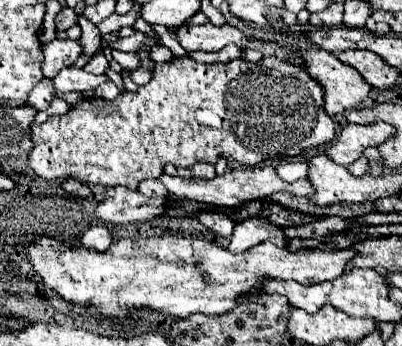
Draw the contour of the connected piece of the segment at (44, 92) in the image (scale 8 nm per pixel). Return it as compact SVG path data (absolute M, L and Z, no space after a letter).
M41 79L29 93L29 105L35 105L39 111L47 109L53 99L55 99L55 89L49 79Z

